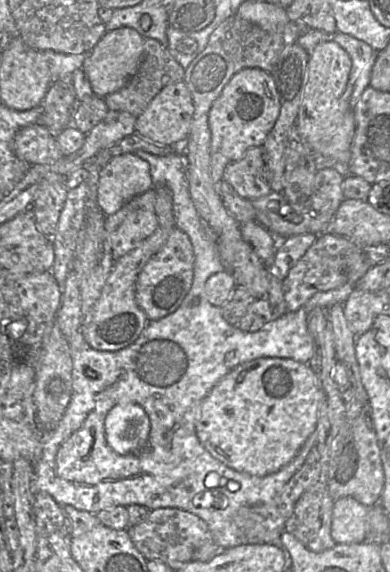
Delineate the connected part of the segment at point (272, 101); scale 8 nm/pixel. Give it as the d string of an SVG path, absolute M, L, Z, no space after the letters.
M258 68L240 70L225 85L209 112L211 130L211 178L215 185L223 180L224 170L231 162L241 159L252 147L262 147L280 112L279 94L272 75Z

